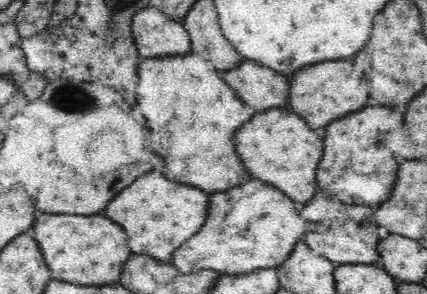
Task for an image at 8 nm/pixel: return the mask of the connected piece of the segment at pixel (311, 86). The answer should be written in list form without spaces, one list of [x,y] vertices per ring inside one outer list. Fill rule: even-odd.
[[[339,59],[311,64],[289,74],[287,77],[289,83],[289,109],[303,118],[312,130],[320,132],[330,121],[365,107],[369,104],[369,82],[365,81],[365,78],[359,77],[353,69],[355,69],[354,63]]]

